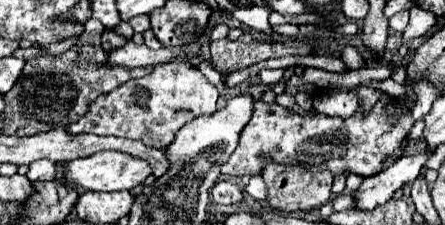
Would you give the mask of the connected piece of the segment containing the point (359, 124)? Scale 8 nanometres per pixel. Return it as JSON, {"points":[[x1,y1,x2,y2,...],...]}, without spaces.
{"points":[[382,94,382,98,370,108,370,112,356,110,354,118,328,118,324,114,304,116,278,104,256,102,252,120,242,130,238,148,220,168,220,172,238,178,246,174,256,176,262,174,262,156,268,156,280,164,298,164,312,170,330,170,332,176,338,174,358,174,364,178,374,176,382,170,382,164,388,156,396,160,404,156,406,136,414,126,410,110,406,110,406,114,402,114,400,120,396,120,394,114,388,114,386,106,390,106,392,100,394,98,390,98,388,94]]}

